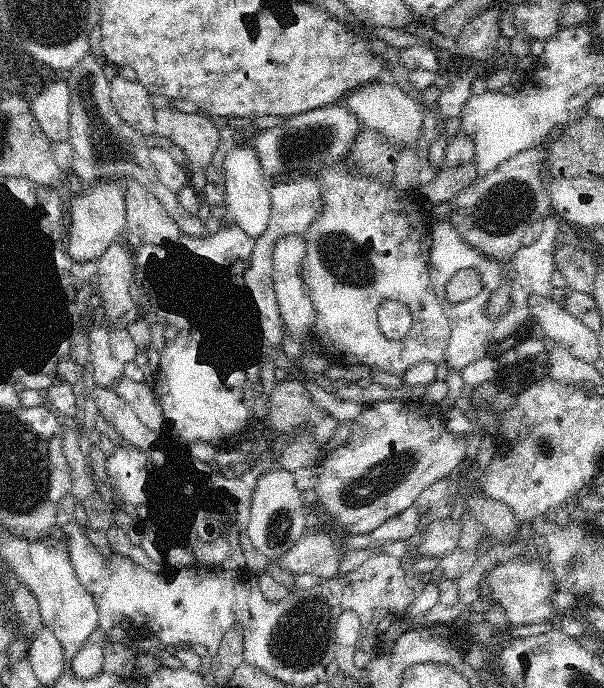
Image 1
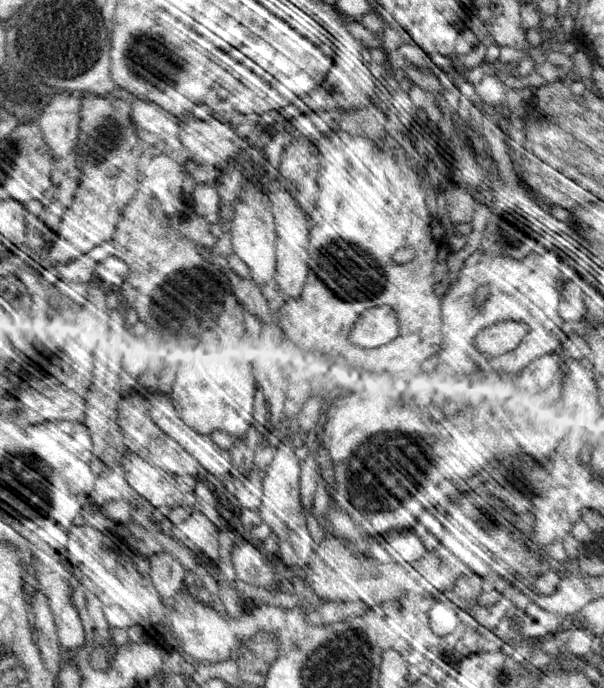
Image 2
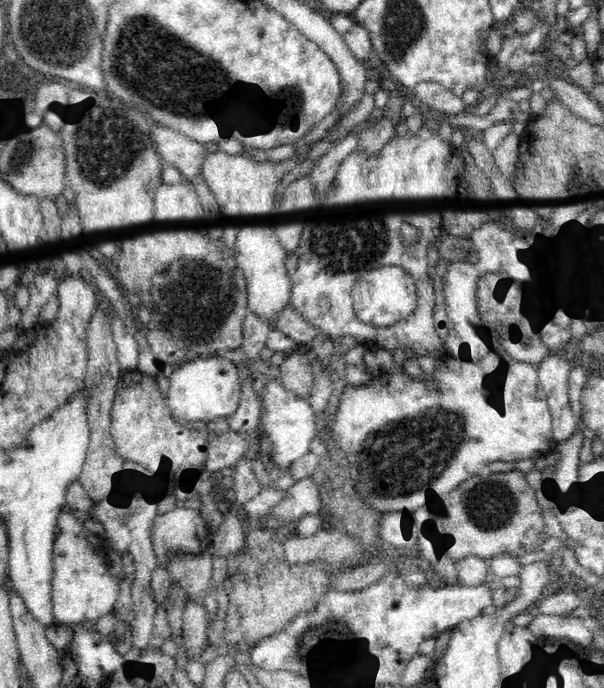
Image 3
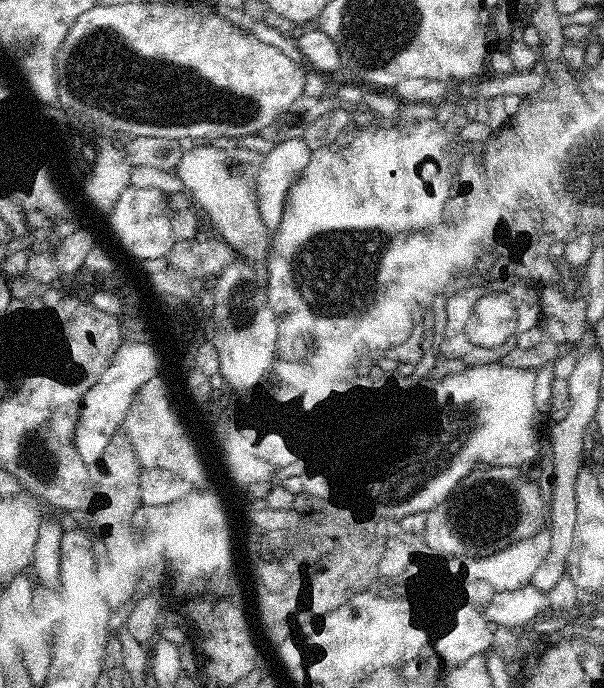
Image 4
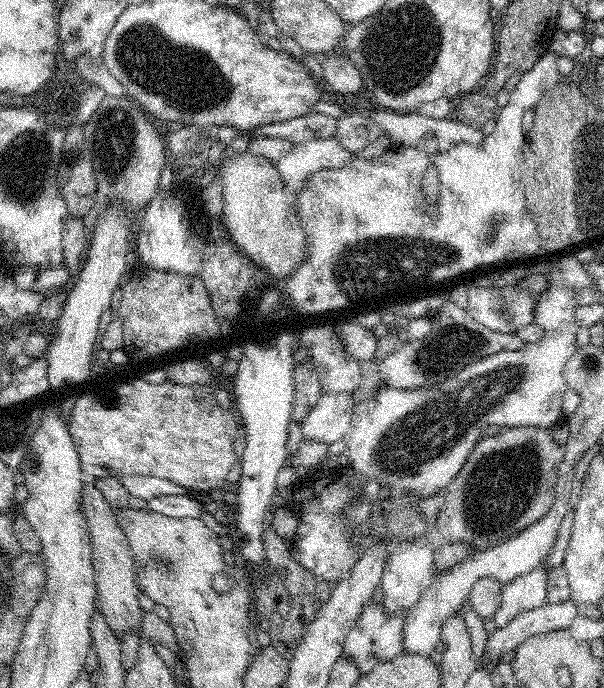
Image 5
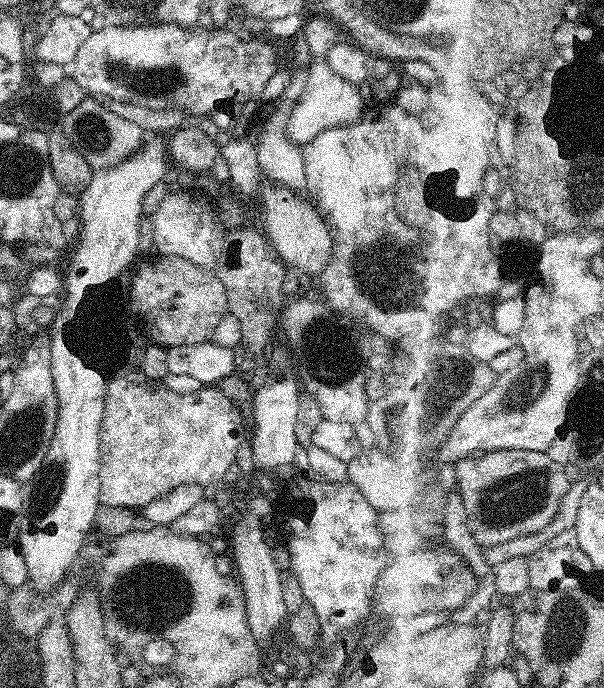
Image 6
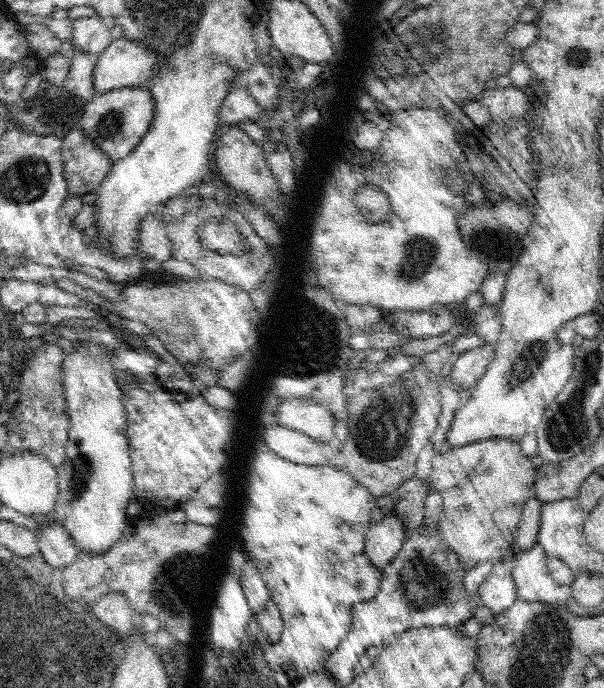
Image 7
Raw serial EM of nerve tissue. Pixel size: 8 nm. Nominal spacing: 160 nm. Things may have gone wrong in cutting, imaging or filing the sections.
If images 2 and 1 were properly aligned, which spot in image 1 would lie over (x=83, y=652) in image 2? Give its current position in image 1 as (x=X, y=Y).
(x=69, y=666)

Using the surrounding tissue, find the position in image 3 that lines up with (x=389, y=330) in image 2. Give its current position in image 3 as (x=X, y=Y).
(x=397, y=300)

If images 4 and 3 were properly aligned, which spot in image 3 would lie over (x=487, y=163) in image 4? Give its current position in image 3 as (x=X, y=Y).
(x=499, y=173)

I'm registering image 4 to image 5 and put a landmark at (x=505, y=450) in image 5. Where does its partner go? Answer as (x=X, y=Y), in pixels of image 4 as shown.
(x=486, y=477)

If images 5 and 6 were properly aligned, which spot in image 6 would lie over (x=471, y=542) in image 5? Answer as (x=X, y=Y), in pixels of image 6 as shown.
(x=481, y=541)

